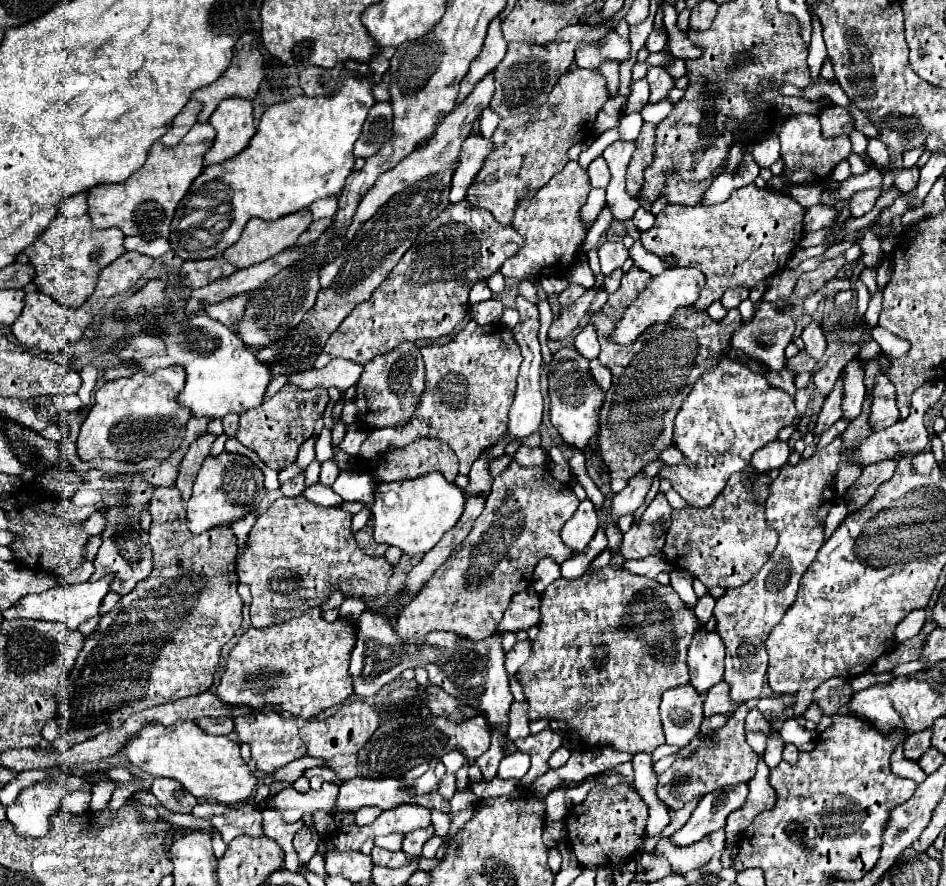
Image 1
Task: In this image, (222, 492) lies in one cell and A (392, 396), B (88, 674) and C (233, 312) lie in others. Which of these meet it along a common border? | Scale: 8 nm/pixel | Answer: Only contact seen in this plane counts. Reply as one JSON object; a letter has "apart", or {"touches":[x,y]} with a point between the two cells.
{"A":"apart","B":{"touches":[202,532]},"C":"apart"}

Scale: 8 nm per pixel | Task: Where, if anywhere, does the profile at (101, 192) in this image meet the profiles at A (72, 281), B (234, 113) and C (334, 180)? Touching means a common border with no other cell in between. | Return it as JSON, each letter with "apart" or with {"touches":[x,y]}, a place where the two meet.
{"A":{"touches":[99,228]},"B":{"touches":[212,142]},"C":{"touches":[182,198]}}

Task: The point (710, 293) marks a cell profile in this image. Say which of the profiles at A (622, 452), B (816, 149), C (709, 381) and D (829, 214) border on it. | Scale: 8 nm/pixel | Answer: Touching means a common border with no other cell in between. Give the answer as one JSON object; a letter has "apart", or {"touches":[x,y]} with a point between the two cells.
{"A":{"touches":[697,309]},"B":{"touches":[775,190]},"C":"apart","D":{"touches":[802,221]}}

